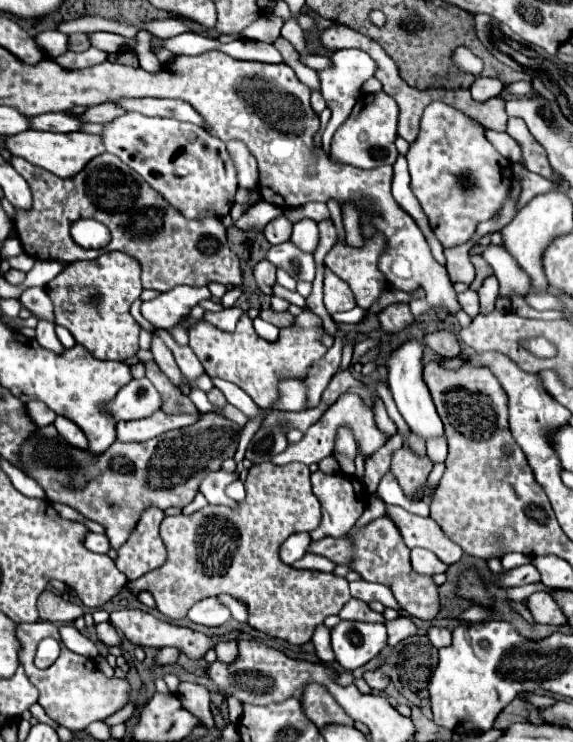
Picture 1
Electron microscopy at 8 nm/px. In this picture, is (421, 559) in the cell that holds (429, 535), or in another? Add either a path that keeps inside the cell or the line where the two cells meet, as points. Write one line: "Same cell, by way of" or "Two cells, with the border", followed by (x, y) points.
Two cells, with the border (411, 550), (415, 548), (428, 549), (442, 563), (446, 563), (449, 566)

